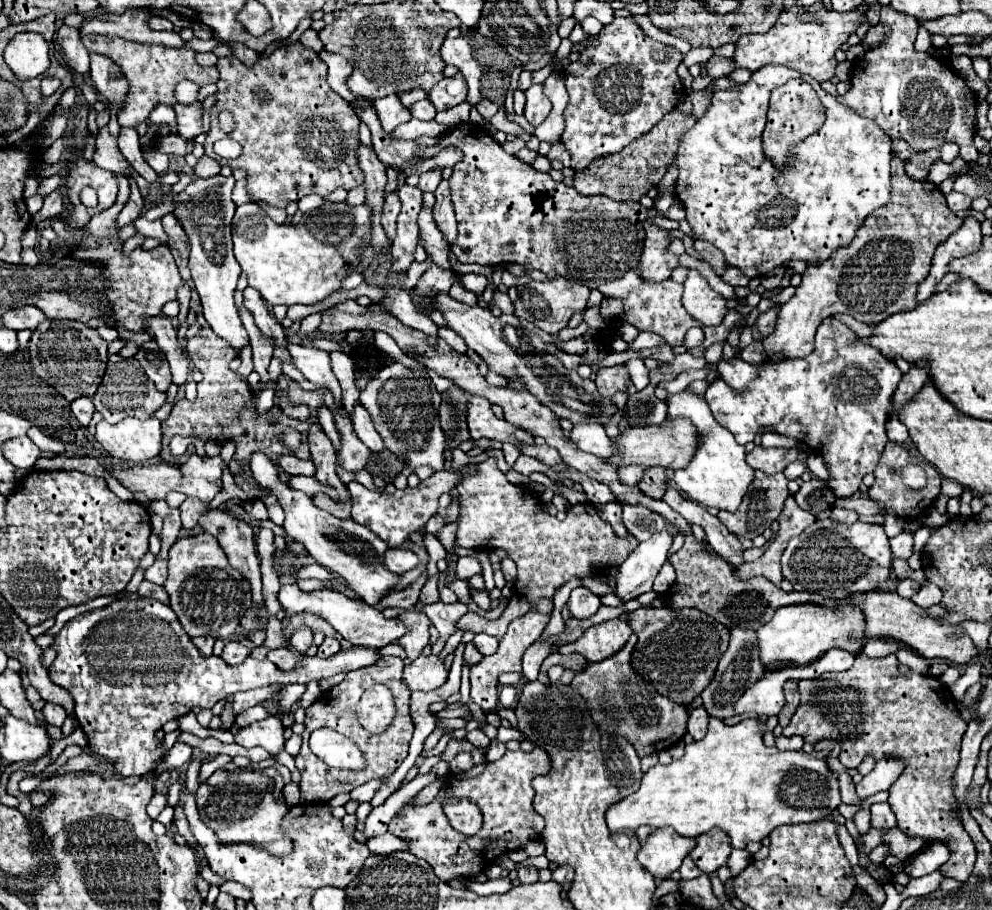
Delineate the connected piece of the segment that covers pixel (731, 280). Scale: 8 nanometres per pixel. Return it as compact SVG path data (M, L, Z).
M727 267L727 271L723 273L723 281L729 283L731 287L747 287L749 285L749 279L737 267Z

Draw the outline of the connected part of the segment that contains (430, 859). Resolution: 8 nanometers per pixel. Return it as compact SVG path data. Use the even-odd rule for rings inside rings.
M533 747L531 753L523 753L521 749L507 751L499 761L487 763L483 773L479 773L477 777L455 779L453 775L449 775L447 785L437 793L431 803L415 805L415 799L405 803L401 811L391 819L389 833L407 841L407 851L417 855L419 859L425 859L443 883L449 883L453 879L475 879L497 861L495 857L515 849L523 849L529 841L541 839L545 821L533 809L535 793L531 789L531 781L537 775L545 775L549 767L551 761L547 753L539 747ZM445 797L467 797L479 805L483 813L483 827L473 837L465 837L449 825L441 809L441 801Z

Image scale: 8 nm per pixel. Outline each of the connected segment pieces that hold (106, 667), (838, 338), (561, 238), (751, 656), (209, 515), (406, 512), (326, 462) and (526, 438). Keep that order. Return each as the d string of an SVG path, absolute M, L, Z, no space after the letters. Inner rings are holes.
M143 597L135 601L119 599L103 609L77 615L67 625L55 637L57 659L49 667L49 677L73 695L75 717L83 725L91 751L111 761L121 777L153 773L165 755L155 733L167 721L183 717L193 707L211 709L227 695L239 691L275 683L305 685L341 671L369 667L381 659L379 651L353 647L341 649L329 659L305 657L291 671L281 671L269 659L259 661L253 657L231 667L221 657L201 655L171 607Z
M835 317L819 325L815 351L803 359L757 365L757 379L739 395L723 379L705 391L715 421L727 427L739 445L755 439L759 427L773 427L781 435L801 439L821 453L829 471L829 487L837 499L855 495L861 479L873 473L887 445L887 407L901 381L901 371L891 359L883 359L875 347L853 343L855 333Z
M321 51L319 57L327 63L329 67L329 85L331 89L335 89L357 113L357 117L369 127L371 131L371 139L373 139L373 147L375 147L375 155L379 155L379 161L389 165L389 167L405 167L407 163L415 161L415 159L427 159L437 155L443 147L457 147L463 151L463 161L459 161L453 167L453 175L451 175L451 201L455 205L455 217L457 217L457 239L455 243L451 243L451 251L457 257L457 261L461 263L479 263L479 265L497 265L497 263L521 263L521 265L531 265L537 271L543 271L547 277L555 277L555 275L565 275L569 279L575 279L579 283L583 283L589 289L597 289L601 291L605 297L615 297L621 299L623 303L623 311L621 315L617 315L617 319L613 319L601 333L597 333L595 343L601 349L607 349L609 337L615 335L615 327L619 325L619 319L623 323L635 325L639 331L653 331L659 333L667 343L673 345L681 345L684 342L685 331L689 327L701 327L705 331L705 341L701 347L691 349L693 355L703 355L703 349L719 343L719 341L727 341L729 331L741 321L741 315L731 309L727 313L727 317L723 319L723 323L715 325L715 327L705 327L687 313L682 305L683 285L667 279L663 283L647 283L645 279L639 279L639 271L635 271L637 263L639 263L639 255L643 251L643 239L645 239L645 231L643 231L643 223L649 217L657 217L659 211L657 209L645 209L641 203L633 203L633 201L613 201L607 197L583 197L579 195L573 187L567 187L565 183L557 183L549 177L549 173L539 173L535 171L531 165L519 161L517 157L505 153L501 149L501 145L479 125L459 125L455 129L451 129L447 135L441 137L441 143L435 147L417 147L413 141L403 141L403 139L391 139L391 135L387 131L383 131L375 109L371 103L363 103L357 105L355 101L359 101L359 95L351 95L349 87L347 87L347 79L351 75L351 63L347 63L347 59L343 59L343 55L335 55L329 51Z
M731 627L731 637L729 637L729 647L719 659L719 667L709 683L709 687L701 693L703 697L703 707L711 717L731 717L735 715L733 705L735 701L745 693L747 687L751 687L761 675L765 673L763 663L759 663L759 649L755 647L755 631L753 629L739 629Z
M207 509L199 517L199 527L219 539L219 545L227 553L229 563L235 569L239 569L243 573L243 577L251 583L251 589L253 589L253 607L261 611L265 607L265 603L263 603L263 593L261 593L261 573L259 573L259 557L257 557L257 549L255 549L255 531L253 531L253 527L247 521L233 517L227 511L223 511L223 509Z
M463 467L457 469L441 469L437 471L433 477L421 481L419 487L407 487L403 491L395 489L393 493L381 493L381 491L369 491L363 485L359 485L357 481L349 483L347 489L351 491L353 497L353 509L351 509L351 517L357 523L363 523L365 527L369 527L373 533L377 533L389 547L399 547L403 545L409 537L411 531L419 531L425 527L425 523L429 521L431 515L437 513L437 499L451 491L455 485L459 485L463 479Z
M319 423L311 425L311 433L307 435L309 439L309 451L311 451L311 461L315 465L315 479L321 483L331 483L339 491L339 501L347 501L347 489L341 483L341 479L335 473L335 447L331 445L329 437L323 433Z
M471 397L469 399L469 409L467 409L467 423L471 431L471 439L495 439L495 441L509 441L517 449L521 445L531 445L533 435L527 435L521 427L515 427L507 423L505 419L497 419L495 413L491 411L491 403L483 397Z

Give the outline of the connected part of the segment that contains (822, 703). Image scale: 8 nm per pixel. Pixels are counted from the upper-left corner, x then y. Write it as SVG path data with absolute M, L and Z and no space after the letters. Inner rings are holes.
M865 653L855 657L855 663L845 673L829 673L813 681L799 681L801 705L797 707L791 723L783 729L783 735L803 735L807 743L817 743L821 739L833 739L841 745L841 763L847 769L855 769L863 757L873 755L881 757L903 757L907 761L905 771L889 789L889 805L897 817L897 827L911 839L921 837L925 843L943 843L949 847L951 857L939 871L945 877L967 881L975 865L975 845L967 831L961 825L961 819L955 819L951 811L947 811L947 803L951 803L951 775L955 775L955 767L959 765L961 739L967 729L967 721L963 721L961 713L955 707L955 699L949 689L935 677L919 675L915 671L901 673L899 661L895 653L879 659L871 659Z

